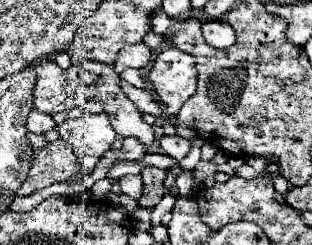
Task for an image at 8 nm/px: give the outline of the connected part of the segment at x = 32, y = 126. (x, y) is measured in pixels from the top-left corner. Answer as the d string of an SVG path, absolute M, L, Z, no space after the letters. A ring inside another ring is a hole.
M31 110L29 112L29 118L27 118L27 130L29 132L35 132L35 134L45 134L49 130L55 128L55 120L43 112L37 112L37 110Z

